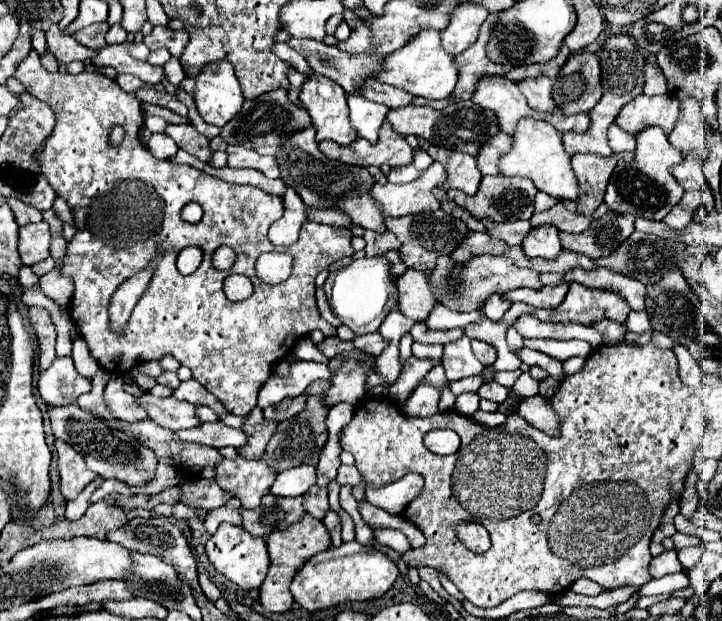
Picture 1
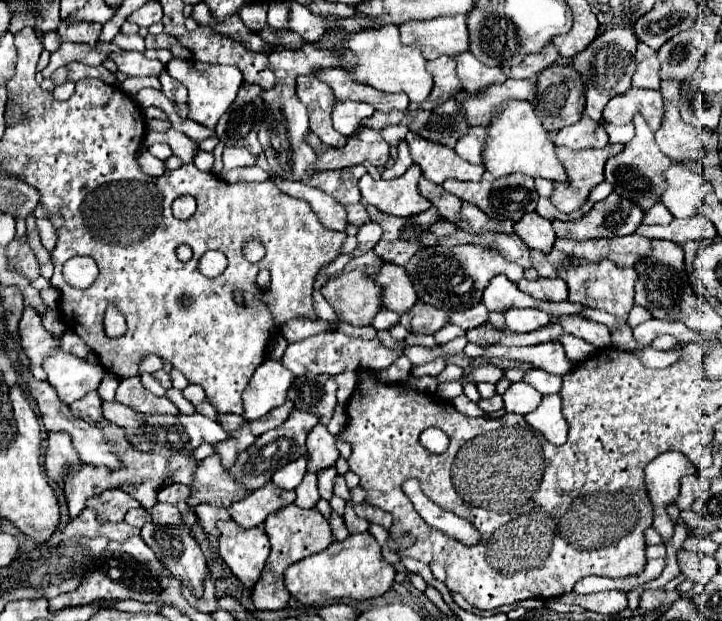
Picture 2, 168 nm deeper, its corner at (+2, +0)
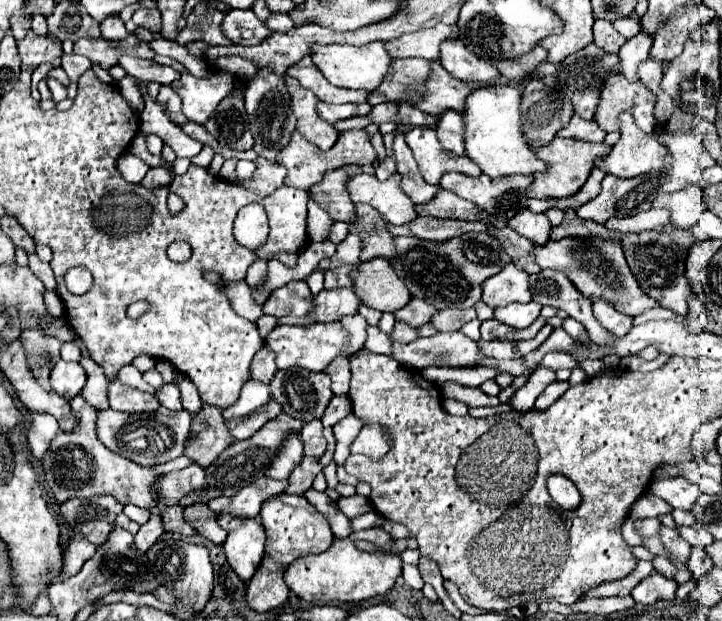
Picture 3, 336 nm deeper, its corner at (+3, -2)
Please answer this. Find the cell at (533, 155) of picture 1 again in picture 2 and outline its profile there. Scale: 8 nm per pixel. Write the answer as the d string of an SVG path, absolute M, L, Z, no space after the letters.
M506 102L504 112L488 126L488 142L484 148L484 166L494 178L514 172L528 174L532 178L546 178L552 182L568 182L564 166L558 162L556 146L548 138L546 128L534 112L530 102Z

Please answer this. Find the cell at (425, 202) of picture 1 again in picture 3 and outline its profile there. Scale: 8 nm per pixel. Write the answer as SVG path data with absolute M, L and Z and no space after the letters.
M369 174L353 176L347 184L347 192L351 200L371 204L387 222L391 224L407 224L417 218L415 204L411 198L399 188L401 176L393 174L387 180L377 180Z

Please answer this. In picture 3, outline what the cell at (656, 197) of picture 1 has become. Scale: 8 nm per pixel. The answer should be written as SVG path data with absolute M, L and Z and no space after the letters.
M629 112L621 114L621 138L597 166L613 176L633 178L647 172L661 172L665 166L667 146L653 134L645 134Z

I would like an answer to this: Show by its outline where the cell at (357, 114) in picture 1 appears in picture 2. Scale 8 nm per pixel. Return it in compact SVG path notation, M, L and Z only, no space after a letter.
M338 102L332 112L334 128L344 136L354 136L362 128L362 120L374 114L374 106L364 102Z

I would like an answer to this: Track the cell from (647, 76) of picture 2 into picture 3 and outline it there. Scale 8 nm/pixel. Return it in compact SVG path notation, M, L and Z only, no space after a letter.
M639 32L631 40L627 40L621 50L621 74L629 80L637 80L637 64L649 56L649 48L653 46L653 36L645 36L645 32Z

